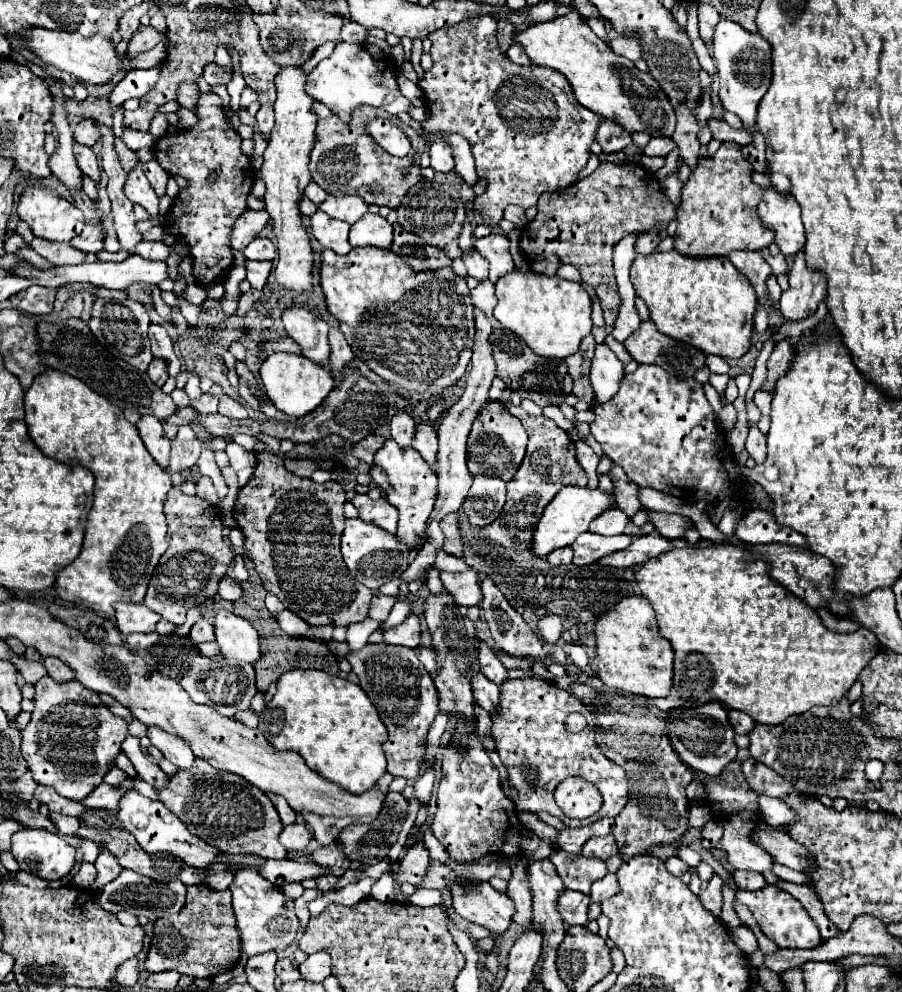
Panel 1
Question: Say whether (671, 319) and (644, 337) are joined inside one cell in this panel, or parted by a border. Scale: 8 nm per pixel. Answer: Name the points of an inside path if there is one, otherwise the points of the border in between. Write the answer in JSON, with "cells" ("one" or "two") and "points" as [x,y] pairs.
{"cells":"two","points":[[650,319],[655,323],[659,332],[675,340],[690,344],[702,350],[703,354],[706,355]]}

